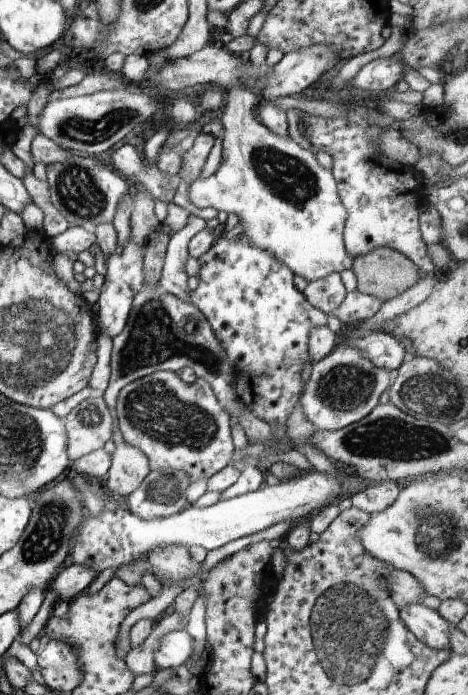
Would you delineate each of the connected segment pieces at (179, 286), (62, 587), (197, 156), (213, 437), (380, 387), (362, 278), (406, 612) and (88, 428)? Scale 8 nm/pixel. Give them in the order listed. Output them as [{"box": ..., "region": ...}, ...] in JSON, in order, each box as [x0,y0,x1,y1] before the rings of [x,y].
[{"box":[159,213,208,303],"region":[[[188,213],[188,215],[187,224],[169,238],[163,264],[163,274],[159,282],[162,290],[173,294],[185,303],[191,293],[187,286],[189,276],[185,271],[185,264],[191,257],[188,243],[197,232],[208,228],[206,220],[199,215],[193,213]]]},{"box":[52,563,99,601],"region":[[[72,563],[55,576],[52,590],[60,594],[58,601],[72,600],[76,595],[86,592],[99,575],[99,570],[86,563]]]},{"box":[178,131,214,184],"region":[[[200,131],[194,140],[192,148],[187,152],[182,152],[183,165],[178,174],[188,184],[194,184],[200,179],[200,172],[202,172],[202,168],[206,164],[206,158],[208,158],[212,146],[214,146],[214,137]]]},{"box":[117,371,235,482],"region":[[[156,371],[132,381],[118,393],[117,416],[118,430],[124,442],[146,455],[152,471],[162,468],[184,471],[190,475],[191,482],[196,482],[200,478],[209,479],[213,474],[223,472],[223,468],[232,460],[235,448],[230,434],[230,414],[203,378],[197,378],[192,384],[188,384],[179,373]]]},{"box":[299,342,391,431],"region":[[[340,342],[327,357],[313,361],[311,364],[311,375],[299,397],[304,418],[307,418],[318,431],[335,431],[358,422],[362,417],[370,414],[370,411],[379,403],[380,394],[391,384],[389,372],[388,369],[377,367],[370,362],[356,347]]]},{"box":[353,247,422,302],"region":[[[378,247],[353,258],[357,290],[372,294],[383,302],[414,286],[422,273],[404,253],[390,247]]]},{"box":[399,603,451,649],"region":[[[416,603],[406,605],[399,609],[408,630],[431,649],[451,648],[450,631],[451,624],[440,616],[437,610],[430,609],[424,605]]]},{"box":[64,395,113,461],"region":[[[102,395],[82,401],[64,419],[67,430],[67,455],[77,461],[92,451],[102,449],[113,438],[112,417]]]}]

